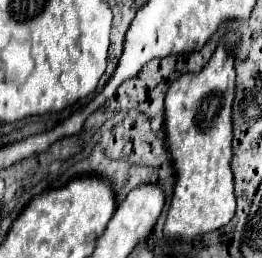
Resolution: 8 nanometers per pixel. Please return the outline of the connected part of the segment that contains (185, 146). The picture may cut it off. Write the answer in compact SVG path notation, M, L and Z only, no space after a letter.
M228 31L218 43L214 55L204 65L200 73L184 73L180 75L166 93L166 137L170 143L170 151L174 157L176 169L176 187L174 197L168 209L164 237L166 239L194 239L200 233L210 233L226 225L236 211L234 199L234 183L232 183L232 101L236 91L236 73L234 73L234 49L240 43L242 35L238 31Z

